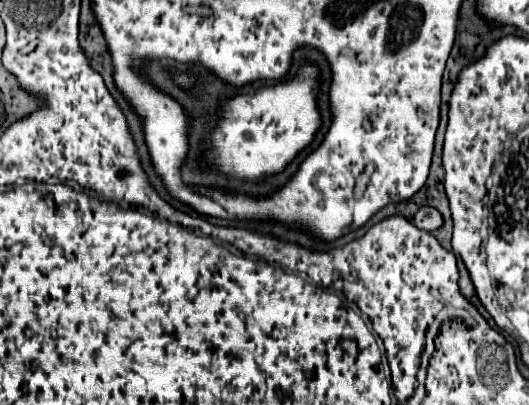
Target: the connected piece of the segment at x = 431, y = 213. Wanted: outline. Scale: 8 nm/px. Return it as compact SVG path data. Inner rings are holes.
M422 206L416 214L414 214L414 224L420 228L420 230L426 230L426 232L432 232L432 230L438 230L442 224L444 224L444 218L442 214L432 208L432 206Z

